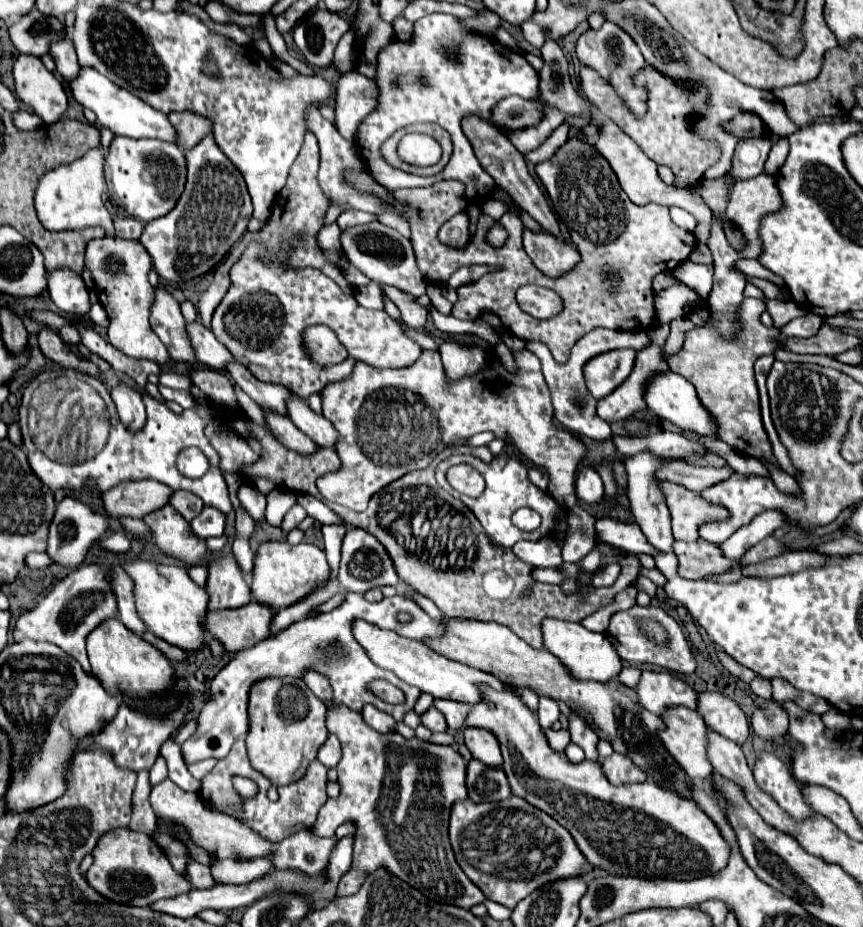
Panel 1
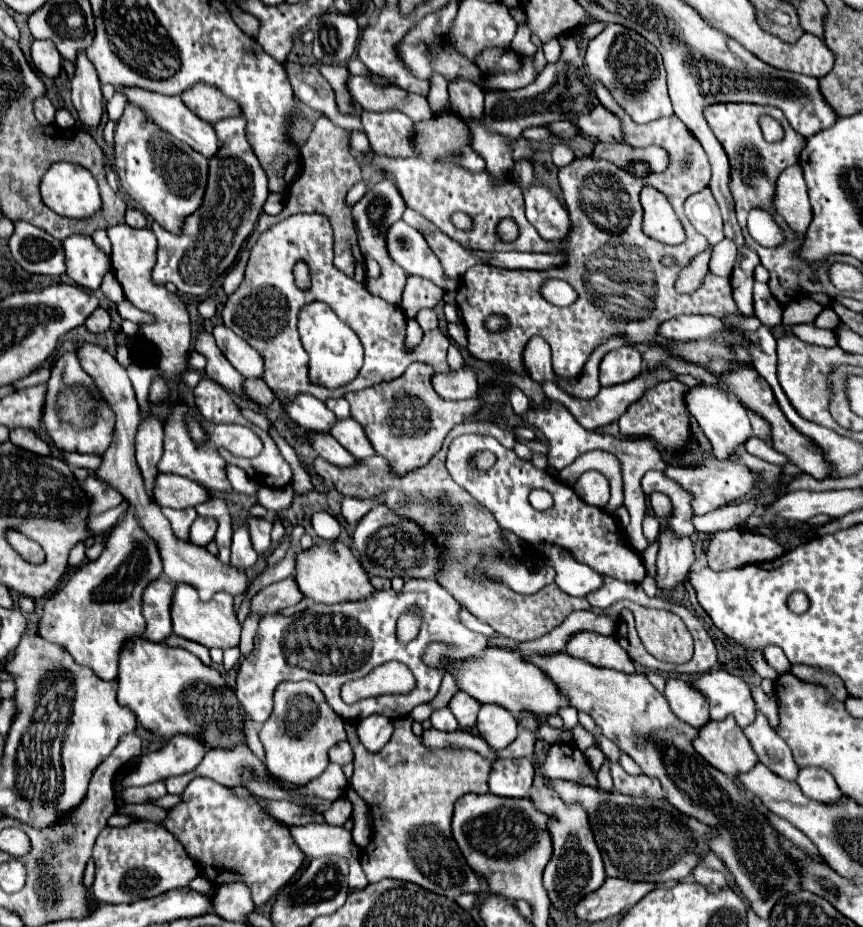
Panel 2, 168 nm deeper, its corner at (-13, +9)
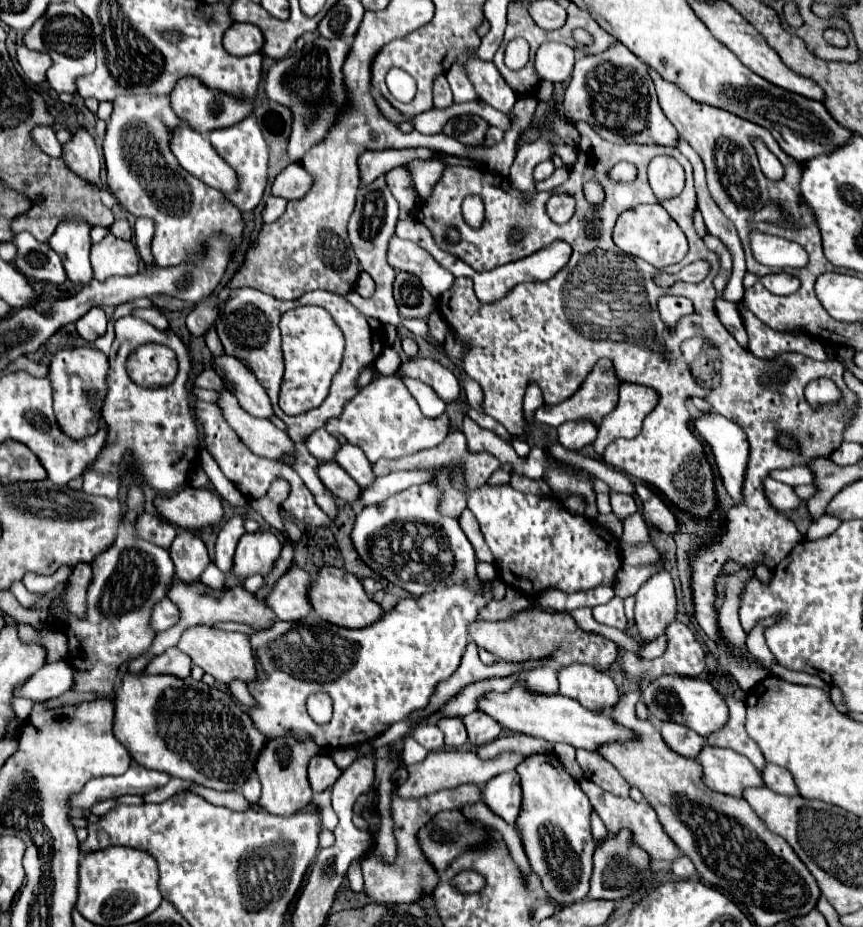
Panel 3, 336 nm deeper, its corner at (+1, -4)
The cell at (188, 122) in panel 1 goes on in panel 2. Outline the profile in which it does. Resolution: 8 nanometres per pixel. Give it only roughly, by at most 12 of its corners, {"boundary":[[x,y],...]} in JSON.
{"boundary":[[195,84],[181,98],[191,112],[215,124],[241,114],[215,86]]}

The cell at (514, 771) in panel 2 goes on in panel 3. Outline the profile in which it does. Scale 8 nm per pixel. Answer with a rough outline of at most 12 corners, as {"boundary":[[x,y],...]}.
{"boundary":[[515,771],[489,779],[485,803],[513,825],[521,813],[521,785]]}

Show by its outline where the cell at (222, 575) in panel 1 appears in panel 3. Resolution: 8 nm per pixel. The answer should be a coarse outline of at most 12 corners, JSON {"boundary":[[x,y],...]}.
{"boundary":[[245,517],[227,519],[215,541],[213,563],[229,573]]}

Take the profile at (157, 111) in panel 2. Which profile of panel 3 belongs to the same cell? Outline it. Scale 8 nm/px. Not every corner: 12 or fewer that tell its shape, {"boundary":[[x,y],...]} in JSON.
{"boundary":[[189,127],[173,131],[171,151],[185,171],[225,195],[237,173],[209,139]]}

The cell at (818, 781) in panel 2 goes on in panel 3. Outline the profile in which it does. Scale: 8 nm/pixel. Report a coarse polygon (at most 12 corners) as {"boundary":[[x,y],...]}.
{"boundary":[[767,763],[763,779],[775,793],[797,795],[785,767]]}

